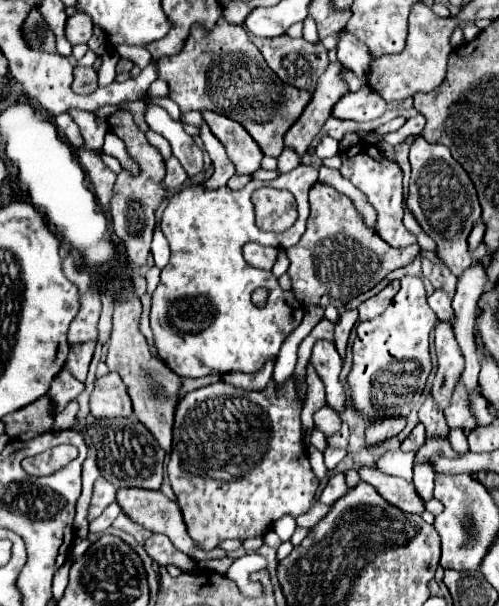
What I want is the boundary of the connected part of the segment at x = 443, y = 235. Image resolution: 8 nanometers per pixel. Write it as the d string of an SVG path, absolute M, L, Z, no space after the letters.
M417 137L411 145L411 181L409 181L409 209L413 211L419 225L437 243L439 259L451 269L453 275L461 275L469 263L473 263L467 237L473 225L481 217L481 205L475 187L465 169L451 157L445 145L431 145L423 137Z

